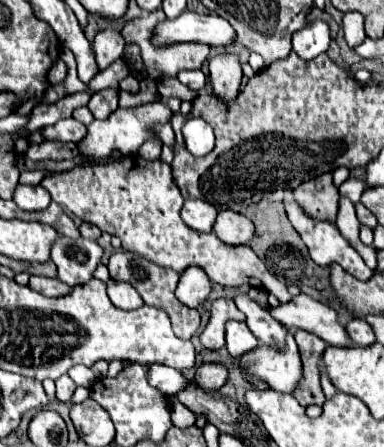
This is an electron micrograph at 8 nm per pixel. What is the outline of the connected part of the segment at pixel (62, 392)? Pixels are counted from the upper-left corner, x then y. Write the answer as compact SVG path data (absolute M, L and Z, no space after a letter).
M61 375L57 381L55 381L55 395L57 395L57 399L59 401L69 401L71 399L71 395L73 395L73 391L75 391L75 383L71 381L71 377L69 375Z

